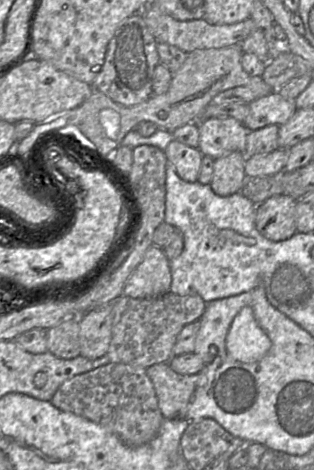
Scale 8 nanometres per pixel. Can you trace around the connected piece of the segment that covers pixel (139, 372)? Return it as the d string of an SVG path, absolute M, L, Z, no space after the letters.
M109 362L64 381L51 401L55 407L93 421L112 432L124 444L137 447L157 434L164 419L146 368Z

